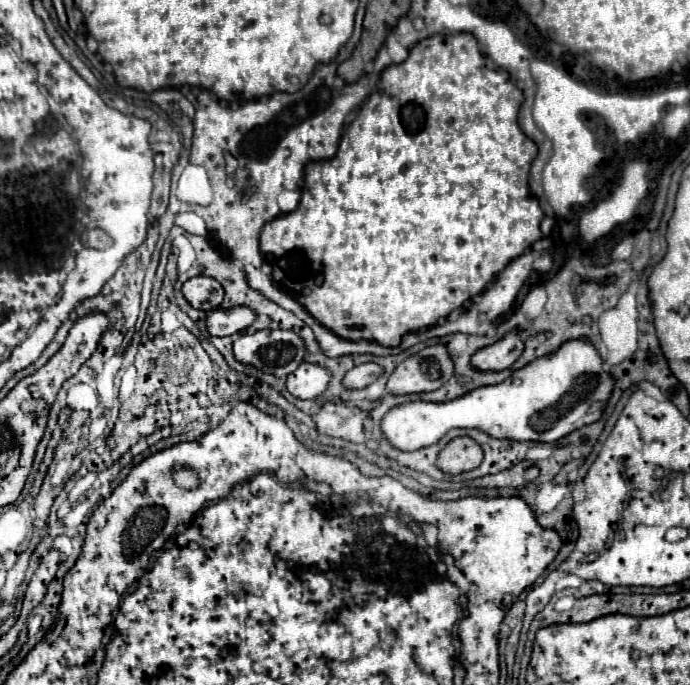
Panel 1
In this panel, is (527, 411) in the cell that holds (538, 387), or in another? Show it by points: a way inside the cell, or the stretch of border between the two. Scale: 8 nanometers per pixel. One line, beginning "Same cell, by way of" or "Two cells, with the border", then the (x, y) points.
Same cell, by way of (526, 397)

